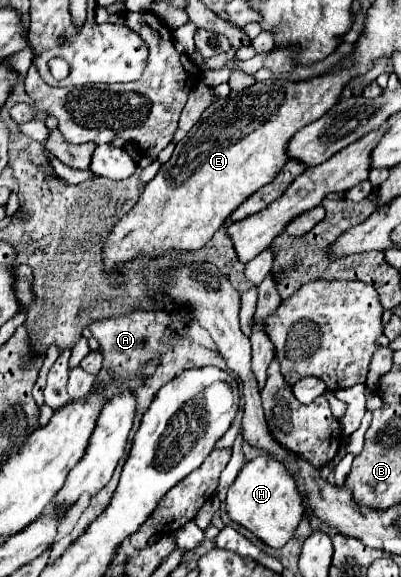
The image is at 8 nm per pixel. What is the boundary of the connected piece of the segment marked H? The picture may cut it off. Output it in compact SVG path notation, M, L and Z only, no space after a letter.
M269 457L253 459L241 469L235 483L229 487L225 505L233 523L249 529L257 539L273 549L281 549L295 535L295 529L305 511L293 477L279 461Z

